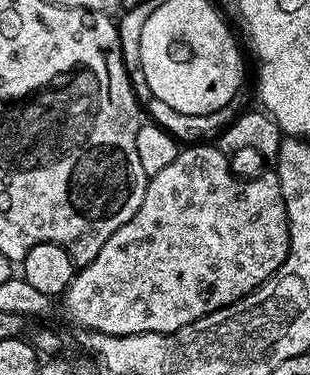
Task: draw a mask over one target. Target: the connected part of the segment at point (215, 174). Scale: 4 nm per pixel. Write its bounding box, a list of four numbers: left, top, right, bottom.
[62,143,289,335]

